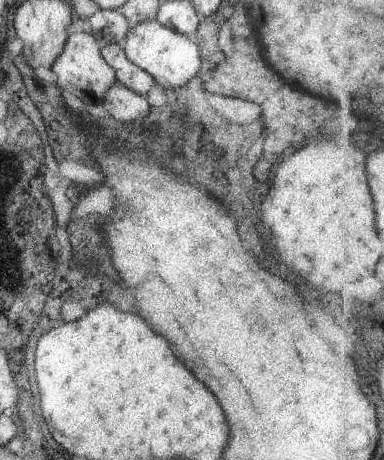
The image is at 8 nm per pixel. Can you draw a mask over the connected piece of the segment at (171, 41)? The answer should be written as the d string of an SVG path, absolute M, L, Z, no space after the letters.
M155 19L129 27L120 46L130 63L146 71L168 93L173 93L176 87L186 88L186 83L204 66L201 51L191 37L160 25Z

